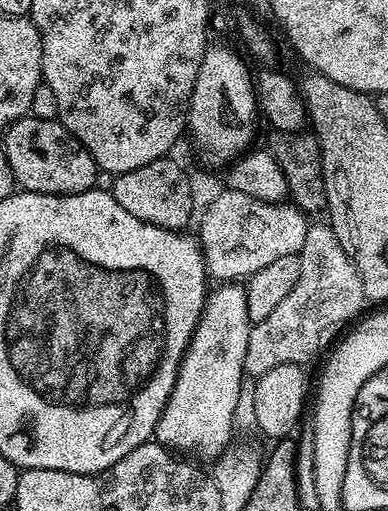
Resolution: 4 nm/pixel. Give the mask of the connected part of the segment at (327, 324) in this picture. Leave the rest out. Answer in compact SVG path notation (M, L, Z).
M309 225L306 232L306 240L298 255L298 284L294 284L286 300L282 300L282 304L278 304L266 320L255 323L249 329L245 375L262 375L270 372L270 368L278 368L278 364L308 364L311 358L318 357L320 353L323 355L349 323L361 317L360 309L366 306L366 299L360 273L348 251L342 248L331 225L323 225Z

